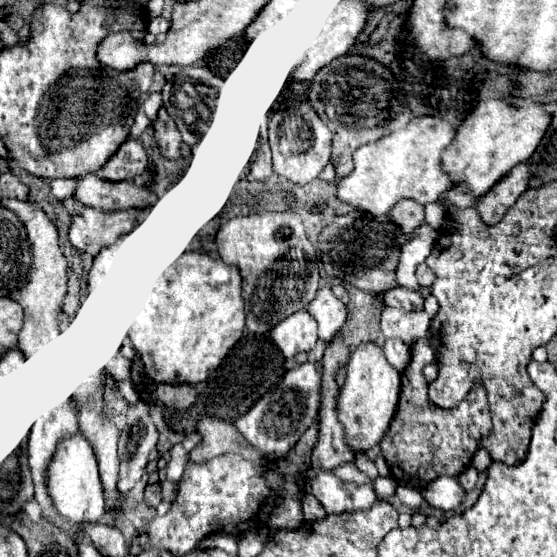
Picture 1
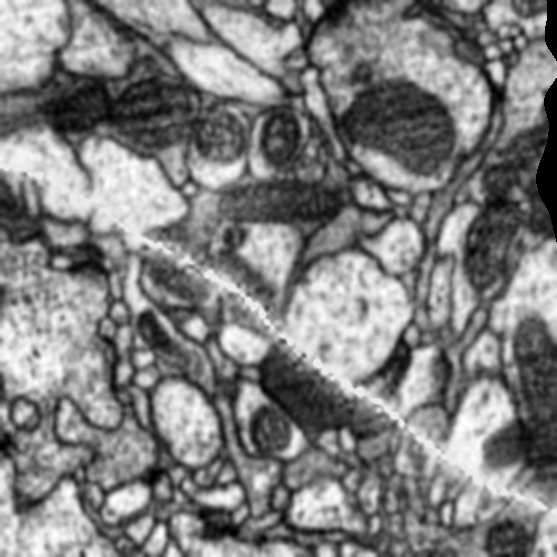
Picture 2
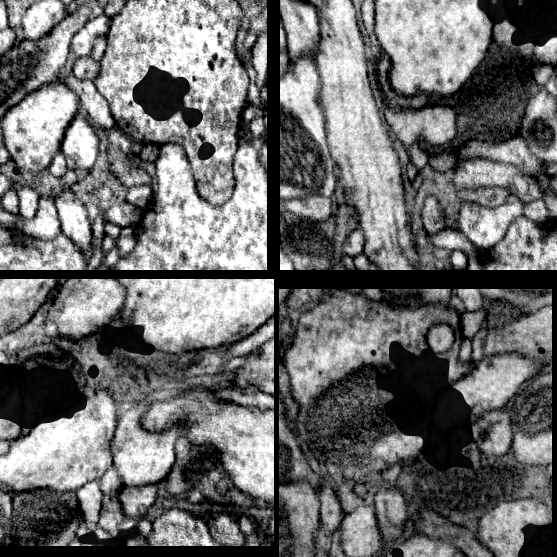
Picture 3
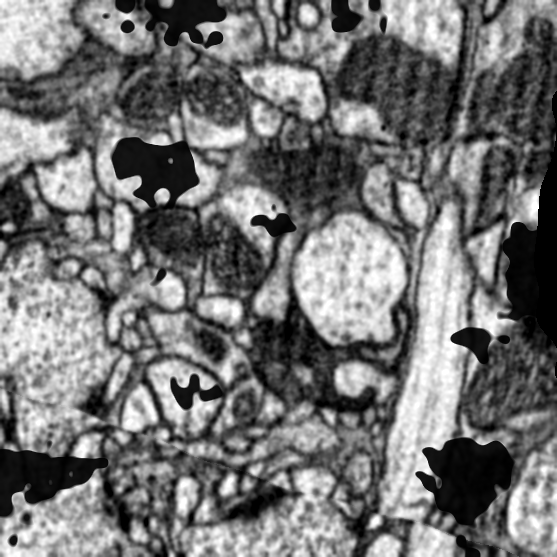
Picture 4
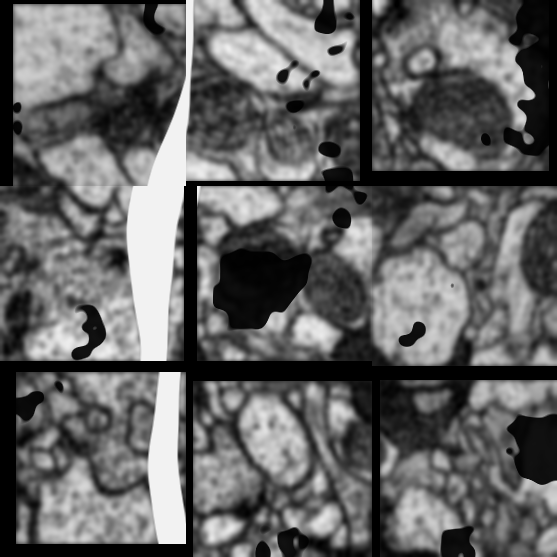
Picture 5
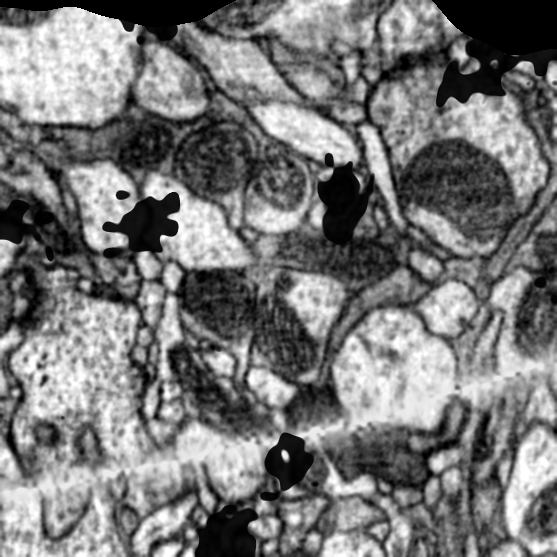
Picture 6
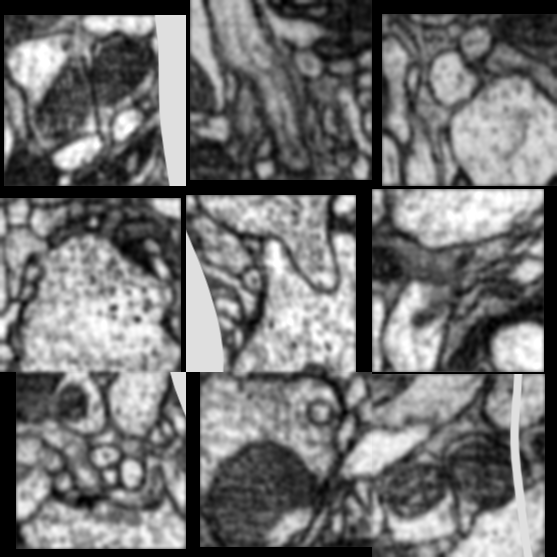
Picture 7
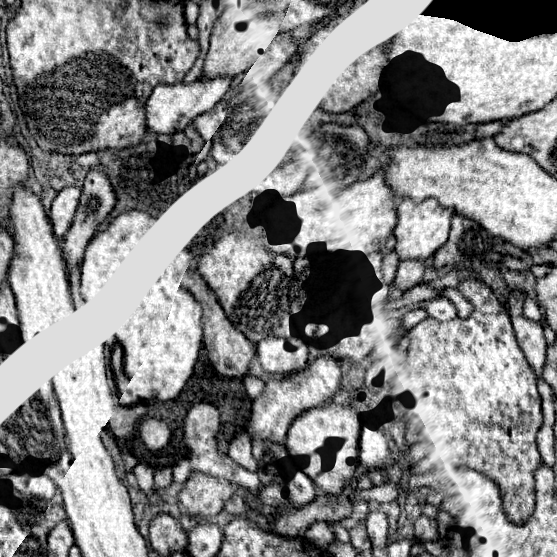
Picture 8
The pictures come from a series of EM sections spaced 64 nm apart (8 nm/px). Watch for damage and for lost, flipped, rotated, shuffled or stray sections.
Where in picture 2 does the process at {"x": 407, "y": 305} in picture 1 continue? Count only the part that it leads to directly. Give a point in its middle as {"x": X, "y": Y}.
{"x": 119, "y": 313}

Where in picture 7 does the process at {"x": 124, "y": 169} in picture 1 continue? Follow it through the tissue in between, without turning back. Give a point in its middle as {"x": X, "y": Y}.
{"x": 475, "y": 41}

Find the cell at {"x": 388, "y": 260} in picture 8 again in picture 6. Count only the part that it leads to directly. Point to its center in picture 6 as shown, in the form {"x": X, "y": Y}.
{"x": 153, "y": 291}

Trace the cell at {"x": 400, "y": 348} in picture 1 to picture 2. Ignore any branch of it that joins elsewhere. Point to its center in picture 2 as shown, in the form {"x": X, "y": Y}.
{"x": 147, "y": 378}

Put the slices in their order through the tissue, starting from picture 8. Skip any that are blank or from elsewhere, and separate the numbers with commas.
8, 4, 3, 7, 6, 2, 5, 1

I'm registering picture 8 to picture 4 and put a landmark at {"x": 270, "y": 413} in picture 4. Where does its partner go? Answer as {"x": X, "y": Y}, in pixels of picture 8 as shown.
{"x": 243, "y": 462}

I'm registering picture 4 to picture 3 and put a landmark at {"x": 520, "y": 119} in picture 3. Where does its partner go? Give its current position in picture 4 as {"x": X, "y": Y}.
{"x": 267, "y": 378}

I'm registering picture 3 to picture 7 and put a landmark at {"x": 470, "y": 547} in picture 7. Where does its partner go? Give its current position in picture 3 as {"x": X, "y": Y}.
{"x": 35, "y": 449}

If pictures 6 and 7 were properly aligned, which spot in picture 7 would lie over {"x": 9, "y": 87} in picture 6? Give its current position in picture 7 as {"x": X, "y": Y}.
{"x": 525, "y": 196}

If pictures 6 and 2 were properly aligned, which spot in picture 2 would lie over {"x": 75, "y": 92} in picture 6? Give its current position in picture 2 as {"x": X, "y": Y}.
{"x": 11, "y": 65}

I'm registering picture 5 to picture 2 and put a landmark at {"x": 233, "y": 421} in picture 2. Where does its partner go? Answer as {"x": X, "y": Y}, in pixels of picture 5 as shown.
{"x": 330, "y": 443}

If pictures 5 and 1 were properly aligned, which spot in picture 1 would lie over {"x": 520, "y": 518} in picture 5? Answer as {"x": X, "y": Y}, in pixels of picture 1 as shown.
{"x": 125, "y": 506}

